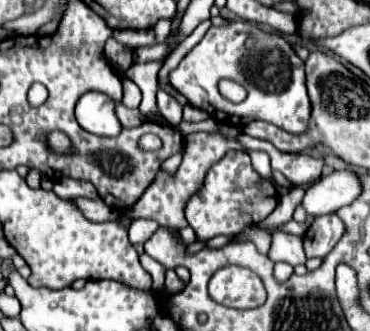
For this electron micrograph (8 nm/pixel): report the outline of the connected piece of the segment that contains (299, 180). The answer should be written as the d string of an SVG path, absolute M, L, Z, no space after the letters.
M242 133L242 145L246 145L246 149L258 149L268 153L272 169L280 171L294 185L312 183L322 175L324 161L320 157L312 157L304 153L280 153L272 143L264 139L254 139L246 133Z

